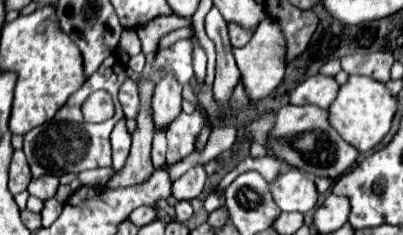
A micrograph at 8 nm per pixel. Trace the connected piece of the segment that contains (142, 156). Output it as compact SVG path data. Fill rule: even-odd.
M142 79L138 83L140 89L140 115L138 115L138 129L132 135L132 149L128 155L126 165L122 171L112 175L108 181L108 187L128 187L134 183L142 183L142 179L148 179L154 171L152 161L150 161L150 147L152 147L152 137L154 137L154 121L152 121L152 111L150 111L150 99L154 93L154 83Z

